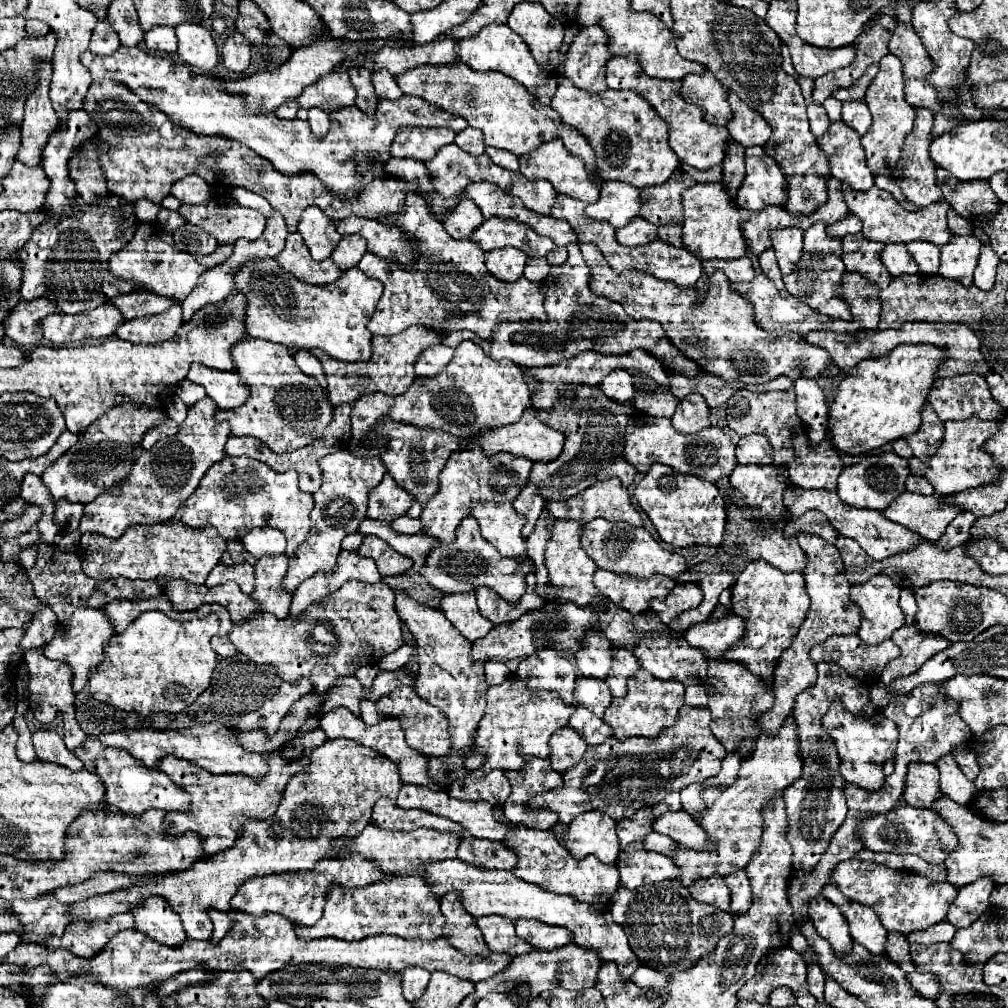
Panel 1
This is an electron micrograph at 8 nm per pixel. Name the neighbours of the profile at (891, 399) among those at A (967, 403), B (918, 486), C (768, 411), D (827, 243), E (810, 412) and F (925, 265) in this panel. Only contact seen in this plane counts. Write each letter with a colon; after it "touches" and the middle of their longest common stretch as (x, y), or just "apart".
A: touches (930, 391)
B: apart
C: touches (833, 445)
D: apart
E: touches (827, 419)
F: apart

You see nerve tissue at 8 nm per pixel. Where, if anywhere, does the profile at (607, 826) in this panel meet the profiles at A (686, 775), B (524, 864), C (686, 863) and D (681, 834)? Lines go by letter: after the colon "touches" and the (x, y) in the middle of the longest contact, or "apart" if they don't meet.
A: touches (585, 812)
B: touches (574, 856)
C: apart
D: apart

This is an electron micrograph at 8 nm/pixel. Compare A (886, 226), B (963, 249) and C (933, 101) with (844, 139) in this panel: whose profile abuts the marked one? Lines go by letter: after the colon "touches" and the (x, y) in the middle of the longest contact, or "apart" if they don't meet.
A: touches (857, 190)
B: apart
C: apart

